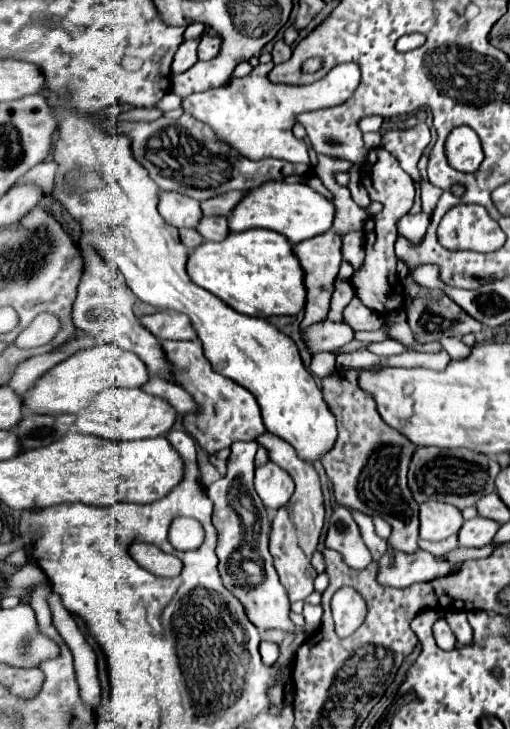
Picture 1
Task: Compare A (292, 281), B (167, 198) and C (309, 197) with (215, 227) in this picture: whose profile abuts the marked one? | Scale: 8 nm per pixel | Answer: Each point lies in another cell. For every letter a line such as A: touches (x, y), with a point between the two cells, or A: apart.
A: touches (218, 241)
B: touches (199, 222)
C: touches (228, 225)

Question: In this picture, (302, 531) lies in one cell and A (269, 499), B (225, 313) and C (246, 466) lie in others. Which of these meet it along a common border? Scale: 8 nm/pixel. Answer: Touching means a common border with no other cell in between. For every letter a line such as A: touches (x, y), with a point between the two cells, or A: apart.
A: touches (289, 475)
B: touches (291, 445)
C: touches (273, 563)

